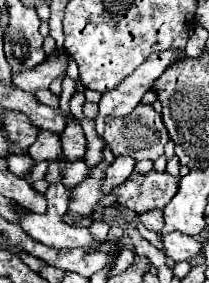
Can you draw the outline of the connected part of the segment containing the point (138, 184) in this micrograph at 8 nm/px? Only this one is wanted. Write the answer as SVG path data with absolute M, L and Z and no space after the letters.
M151 170L147 176L133 172L131 178L115 186L111 194L117 196L117 204L125 206L129 212L145 214L147 210L165 208L177 194L179 180L179 176L171 176L169 172Z

